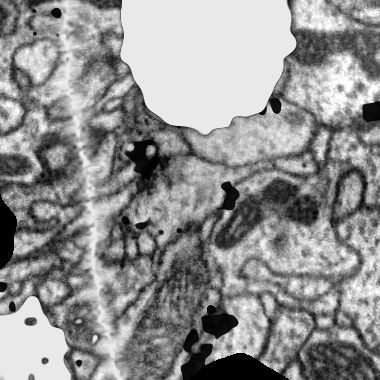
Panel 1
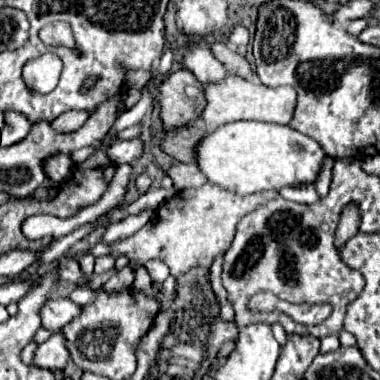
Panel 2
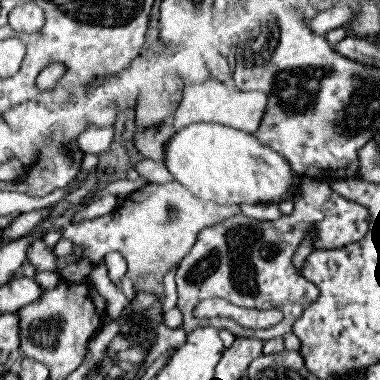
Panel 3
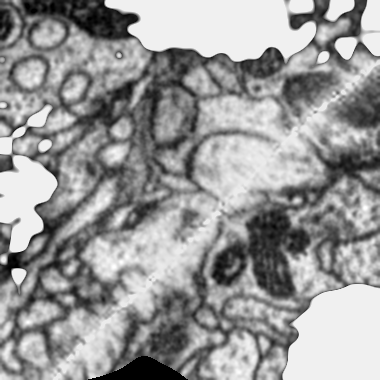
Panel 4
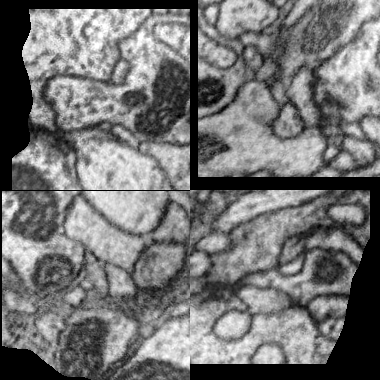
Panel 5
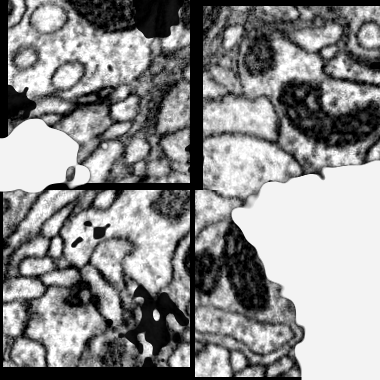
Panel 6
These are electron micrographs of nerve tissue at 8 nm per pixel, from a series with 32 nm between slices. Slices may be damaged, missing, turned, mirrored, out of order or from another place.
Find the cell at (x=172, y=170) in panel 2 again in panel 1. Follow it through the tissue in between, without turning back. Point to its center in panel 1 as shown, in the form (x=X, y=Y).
(x=169, y=141)

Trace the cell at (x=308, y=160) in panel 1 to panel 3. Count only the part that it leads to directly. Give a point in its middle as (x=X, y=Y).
(x=261, y=212)

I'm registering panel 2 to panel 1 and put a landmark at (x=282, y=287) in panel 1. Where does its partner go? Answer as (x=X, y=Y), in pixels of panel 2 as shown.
(x=289, y=311)

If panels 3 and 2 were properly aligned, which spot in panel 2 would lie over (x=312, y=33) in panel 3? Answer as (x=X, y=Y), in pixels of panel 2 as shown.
(x=330, y=27)

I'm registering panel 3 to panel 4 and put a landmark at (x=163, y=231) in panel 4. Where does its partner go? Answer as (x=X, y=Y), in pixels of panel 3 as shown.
(x=147, y=219)

